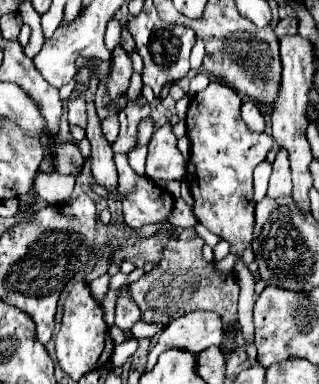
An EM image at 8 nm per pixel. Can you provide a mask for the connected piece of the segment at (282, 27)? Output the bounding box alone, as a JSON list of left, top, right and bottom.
[275,18,297,38]

